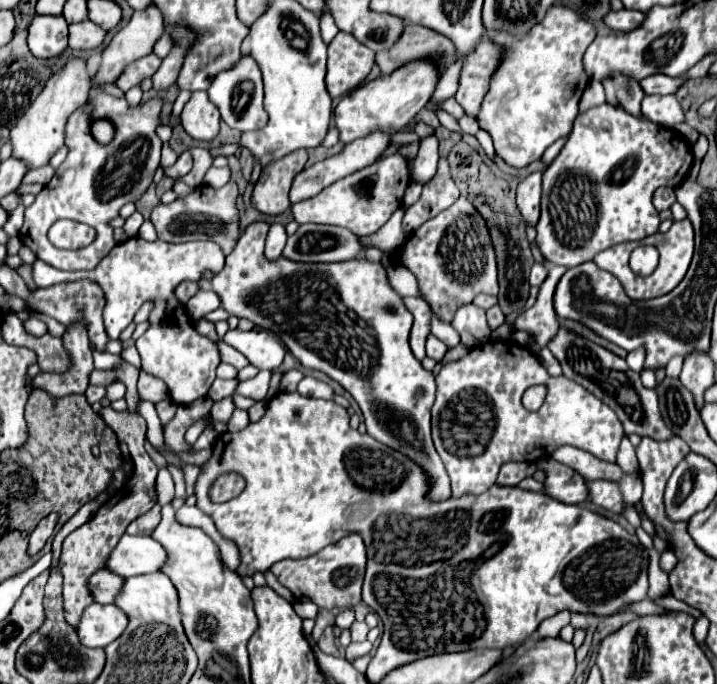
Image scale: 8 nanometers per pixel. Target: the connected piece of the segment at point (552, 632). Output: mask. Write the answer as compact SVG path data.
M563 611L563 613L559 613L559 615L553 615L551 619L545 619L545 621L539 625L539 629L537 629L537 637L541 637L541 639L559 637L561 629L569 623L569 619L571 619L569 611Z

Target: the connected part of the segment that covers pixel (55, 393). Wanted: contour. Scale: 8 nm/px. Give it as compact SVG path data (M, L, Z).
M83 321L67 325L63 333L63 347L71 357L71 363L67 371L63 373L49 373L39 371L31 381L31 389L43 389L51 395L51 399L61 399L75 393L85 393L89 385L89 375L95 369L93 367L93 355L89 349L89 337L87 327Z

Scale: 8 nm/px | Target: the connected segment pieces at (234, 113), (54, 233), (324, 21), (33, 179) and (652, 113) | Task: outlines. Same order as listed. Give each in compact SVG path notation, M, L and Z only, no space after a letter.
M241 55L241 59L227 71L221 71L211 87L209 87L209 99L213 101L213 105L219 109L221 119L233 127L243 131L257 131L261 127L267 125L269 117L267 111L263 109L263 81L261 81L261 71L257 61L251 55Z
M61 219L59 223L55 223L55 227L51 227L49 239L55 247L61 249L81 249L95 239L95 231L83 223Z
M325 13L325 15L321 17L321 37L323 37L323 41L329 45L331 39L335 37L335 33L337 33L337 29L335 29L335 25L333 25L333 21L331 21L331 15Z
M37 167L37 169L29 169L21 181L21 185L29 185L29 183L49 183L53 175L53 167Z
M645 95L643 115L663 127L675 127L679 123L685 123L685 113L673 95L663 95L663 97L661 95Z

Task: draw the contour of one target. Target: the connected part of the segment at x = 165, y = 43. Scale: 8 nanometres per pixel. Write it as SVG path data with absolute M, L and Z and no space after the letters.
M164 32L163 35L159 38L157 43L155 44L153 52L159 58L163 59L169 54L169 51L171 50L172 46L173 42L171 41L169 34L167 32Z

